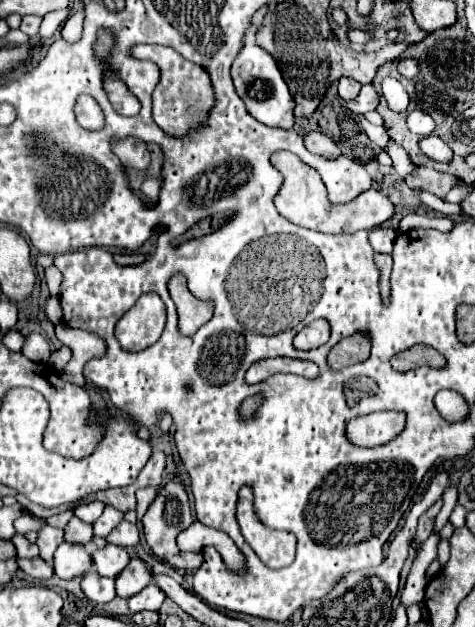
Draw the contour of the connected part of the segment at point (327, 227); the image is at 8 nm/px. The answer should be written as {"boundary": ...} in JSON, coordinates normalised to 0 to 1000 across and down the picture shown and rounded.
{"boundary":[[[581,241],[568,250],[568,257],[577,270],[585,270],[598,282],[594,298],[577,314],[577,327],[589,343],[598,343],[602,349],[611,349],[632,362],[648,362],[678,372],[749,372],[758,365],[779,368],[804,359],[829,340],[829,327],[821,324],[821,317],[792,301],[775,301],[758,308],[758,314],[749,314],[749,321],[737,321],[733,327],[699,327],[691,321],[691,305],[682,289],[674,289],[674,276],[665,276],[665,270],[657,270],[653,263],[640,263],[640,257],[632,257],[619,244]]]}

